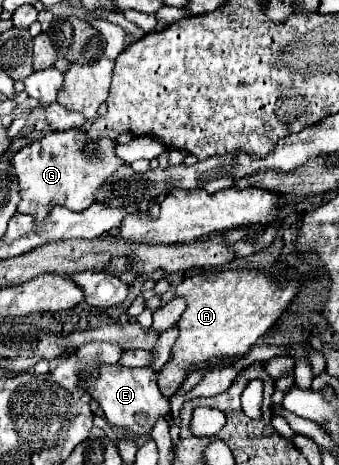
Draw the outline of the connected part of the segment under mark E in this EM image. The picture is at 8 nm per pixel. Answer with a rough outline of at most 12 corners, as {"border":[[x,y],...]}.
{"border":[[100,364],[80,380],[126,436],[170,412],[152,368]]}

